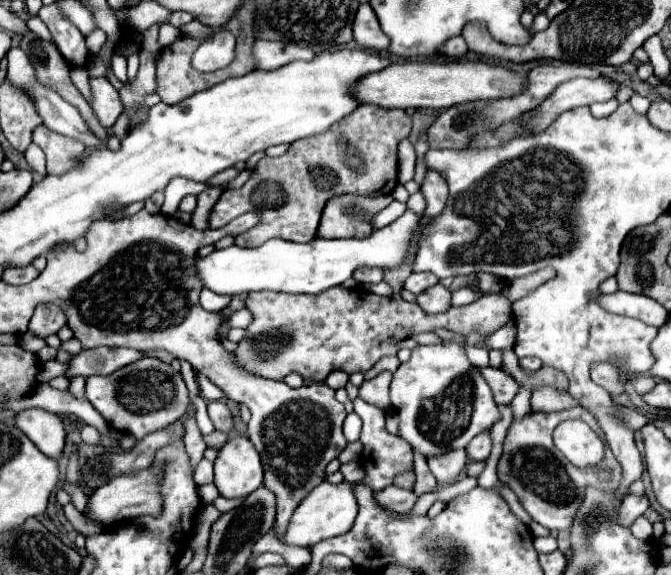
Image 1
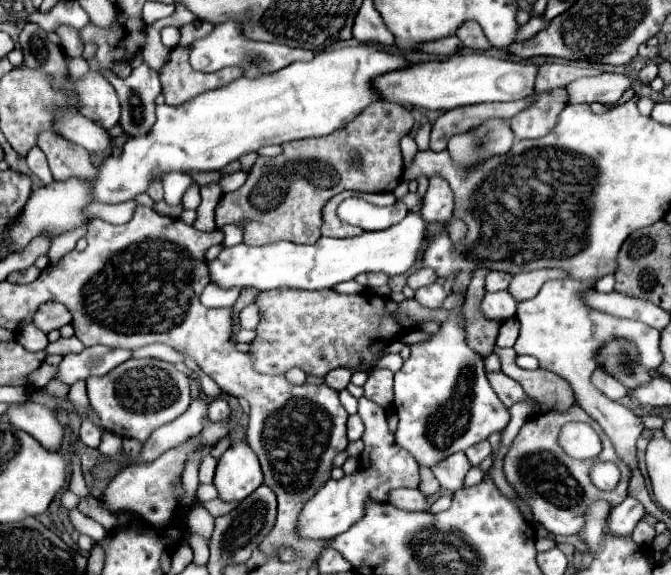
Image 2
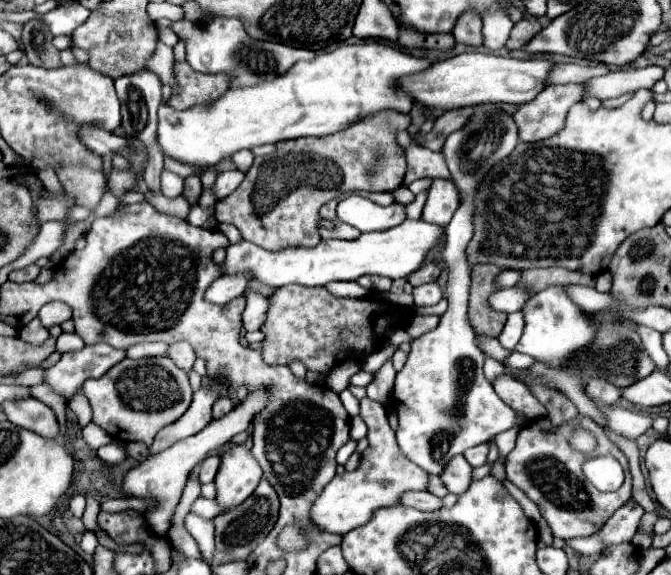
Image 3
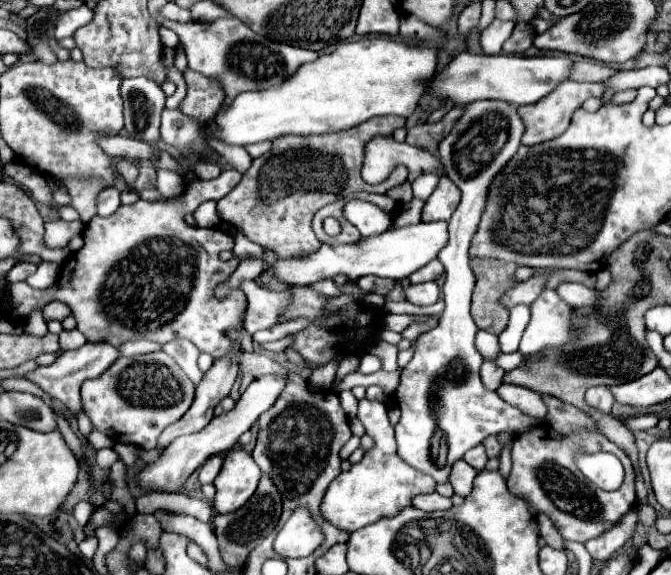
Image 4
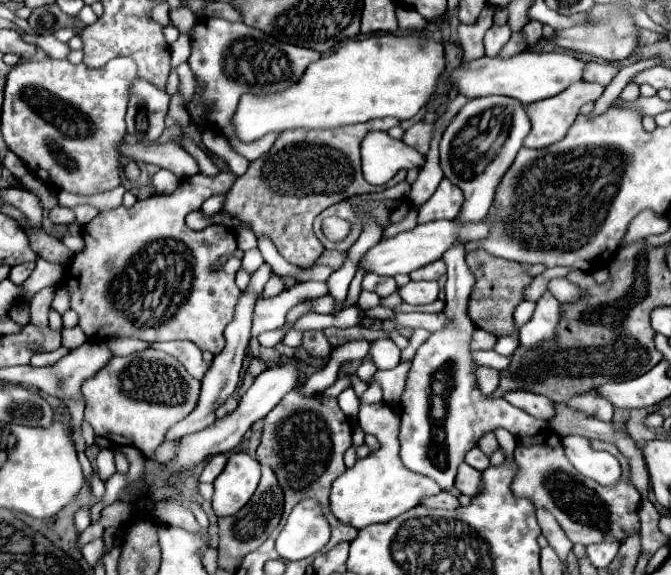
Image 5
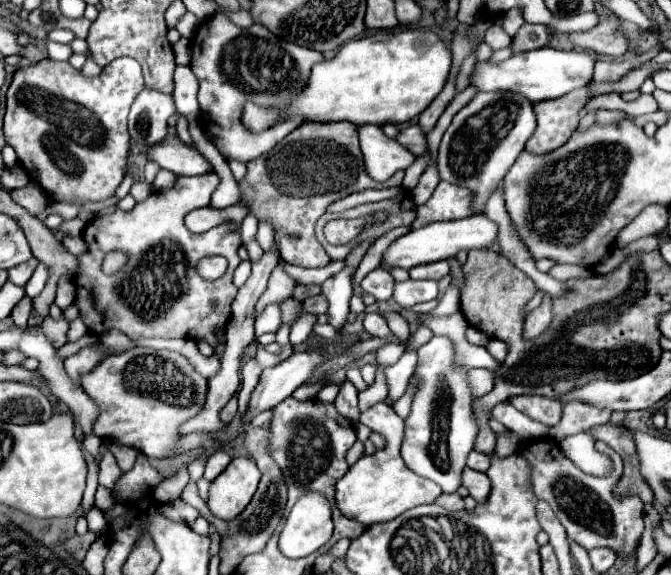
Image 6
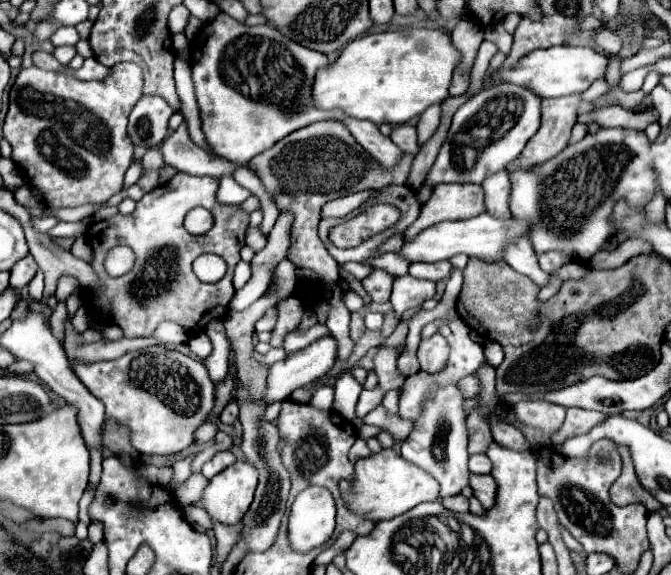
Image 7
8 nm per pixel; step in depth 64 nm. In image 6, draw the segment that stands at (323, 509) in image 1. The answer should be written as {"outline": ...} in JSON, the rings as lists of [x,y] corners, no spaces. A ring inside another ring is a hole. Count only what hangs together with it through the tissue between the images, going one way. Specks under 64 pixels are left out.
{"outline":[[[386,402],[374,404],[360,414],[360,422],[372,432],[378,432],[386,440],[386,448],[374,452],[372,456],[362,456],[338,482],[336,482],[336,506],[346,516],[364,526],[376,522],[388,522],[418,504],[430,504],[438,494],[440,486],[428,478],[414,474],[406,468],[400,456],[400,442],[404,434],[404,420]]]}

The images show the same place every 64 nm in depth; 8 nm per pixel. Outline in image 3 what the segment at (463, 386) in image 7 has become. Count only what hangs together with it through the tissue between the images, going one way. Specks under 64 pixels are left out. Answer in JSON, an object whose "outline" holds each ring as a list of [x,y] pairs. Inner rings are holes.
{"outline":[[[486,358],[486,364],[484,364],[484,376],[488,378],[488,380],[494,380],[498,374],[502,374],[504,372],[504,366],[498,362],[498,360],[494,360],[494,358]]]}

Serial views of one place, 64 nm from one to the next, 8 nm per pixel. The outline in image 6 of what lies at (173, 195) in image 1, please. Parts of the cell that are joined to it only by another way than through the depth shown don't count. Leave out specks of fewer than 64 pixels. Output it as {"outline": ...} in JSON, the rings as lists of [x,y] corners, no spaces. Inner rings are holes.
{"outline":[[[160,170],[156,174],[156,180],[154,180],[154,188],[156,190],[168,190],[168,188],[172,188],[172,184],[176,184],[176,176],[172,172]]]}

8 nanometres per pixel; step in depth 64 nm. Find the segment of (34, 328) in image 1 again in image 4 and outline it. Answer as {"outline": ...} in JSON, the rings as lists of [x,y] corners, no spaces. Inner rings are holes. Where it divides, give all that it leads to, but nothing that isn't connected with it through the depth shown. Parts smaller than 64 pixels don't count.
{"outline":[[[50,302],[50,304],[46,304],[44,308],[42,308],[42,314],[44,314],[44,320],[46,322],[50,322],[50,320],[58,320],[58,322],[62,322],[66,316],[70,316],[72,312],[70,312],[70,308],[66,306],[66,304],[62,304],[62,302]]]}

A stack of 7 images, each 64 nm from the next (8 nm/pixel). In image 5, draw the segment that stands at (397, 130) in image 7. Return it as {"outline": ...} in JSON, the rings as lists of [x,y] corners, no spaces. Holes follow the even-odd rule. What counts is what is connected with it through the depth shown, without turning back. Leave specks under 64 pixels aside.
{"outline":[[[416,122],[412,128],[408,128],[408,132],[404,134],[402,140],[404,140],[408,146],[416,148],[420,154],[428,154],[432,134],[434,134],[434,124]]]}

